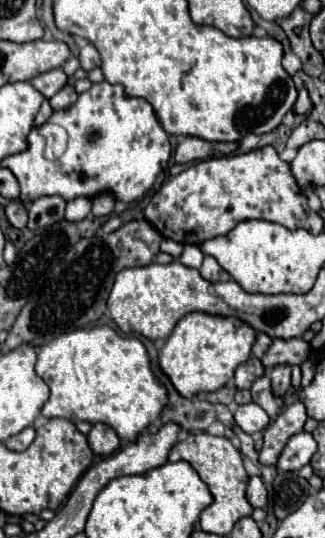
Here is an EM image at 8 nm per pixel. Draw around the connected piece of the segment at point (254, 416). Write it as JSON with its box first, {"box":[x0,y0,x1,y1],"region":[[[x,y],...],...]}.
{"box":[234,403,270,435],"region":[[[256,403],[240,405],[238,411],[234,413],[234,419],[236,419],[236,423],[240,425],[240,429],[246,431],[248,435],[266,429],[266,425],[270,423],[268,413],[266,413],[260,405],[256,405]]]}

